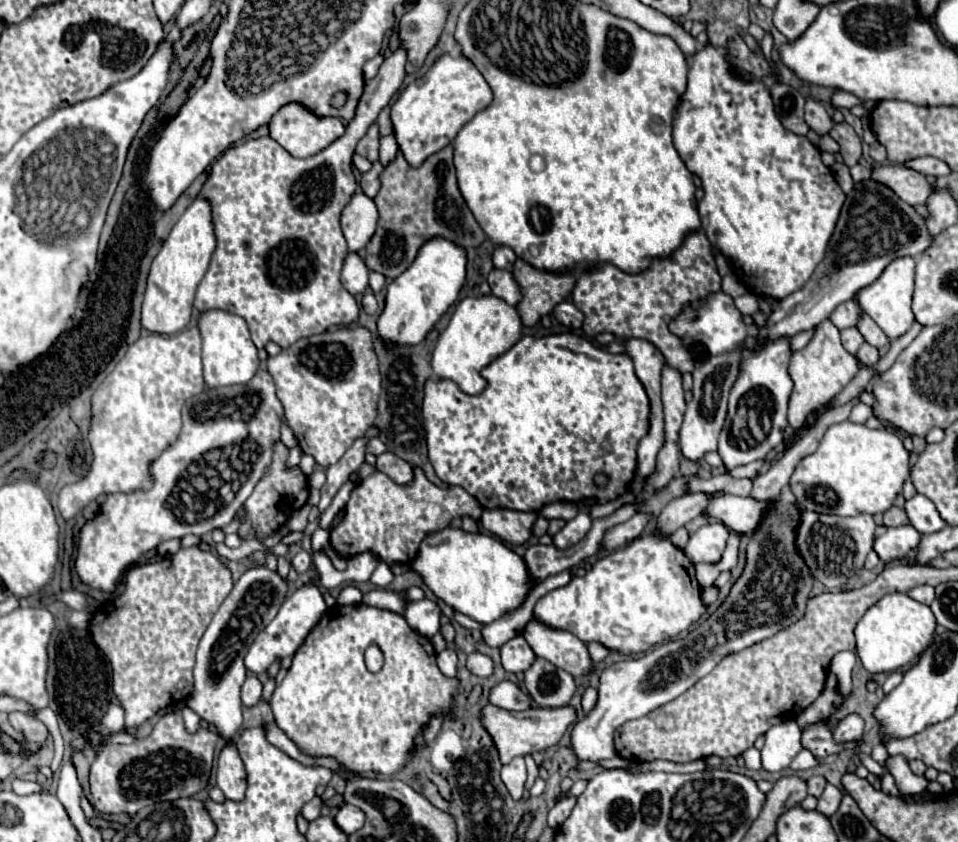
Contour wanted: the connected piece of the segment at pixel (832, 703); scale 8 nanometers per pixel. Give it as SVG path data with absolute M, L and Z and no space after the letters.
M833 672L827 674L823 692L817 696L817 700L813 702L813 706L807 706L797 718L795 722L799 724L801 730L817 724L817 722L825 722L829 720L839 708L843 708L845 704L845 696L839 692L839 682L837 676Z

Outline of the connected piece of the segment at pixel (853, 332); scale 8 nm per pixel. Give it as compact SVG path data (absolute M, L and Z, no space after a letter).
M845 328L845 330L841 330L841 340L843 340L845 350L849 354L853 354L853 356L857 354L859 346L865 342L865 338L861 336L861 332L857 328Z

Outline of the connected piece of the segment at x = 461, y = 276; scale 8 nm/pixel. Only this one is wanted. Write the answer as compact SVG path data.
M429 238L413 264L387 286L385 310L379 316L379 336L387 344L419 344L435 322L457 300L467 276L467 250L447 238Z

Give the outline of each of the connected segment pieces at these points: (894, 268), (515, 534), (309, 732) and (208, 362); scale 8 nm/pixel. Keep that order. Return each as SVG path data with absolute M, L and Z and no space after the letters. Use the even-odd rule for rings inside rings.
M905 256L905 258L897 258L893 260L883 274L867 288L863 288L857 294L857 302L861 304L863 312L869 314L877 326L887 334L889 340L899 338L901 334L905 334L915 318L913 318L913 310L911 310L911 298L913 298L913 278L915 278L915 260Z
M509 508L483 510L481 524L491 534L511 544L523 544L531 536L531 526L537 520L535 512L519 512Z
M335 606L321 622L309 632L301 648L295 652L293 664L285 680L275 688L271 696L271 710L275 724L309 756L335 758L351 774L377 772L393 776L401 772L417 754L415 738L423 734L431 716L449 718L455 692L459 688L457 678L447 678L435 664L435 648L429 638L419 636L409 628L401 614L357 606ZM369 644L379 644L385 654L383 668L373 674L365 666L365 650Z
M207 310L199 318L199 330L203 338L203 376L209 388L245 384L255 376L259 370L257 348L251 342L249 328L241 316L225 310Z

